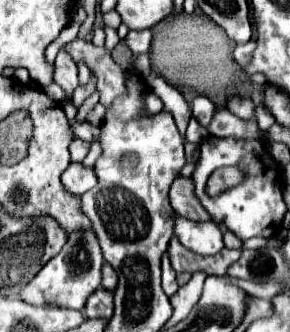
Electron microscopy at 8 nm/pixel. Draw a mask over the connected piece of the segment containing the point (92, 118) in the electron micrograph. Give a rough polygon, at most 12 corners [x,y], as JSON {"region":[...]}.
{"region":[[97,104],[89,110],[87,122],[93,126],[103,124],[105,106]]}

